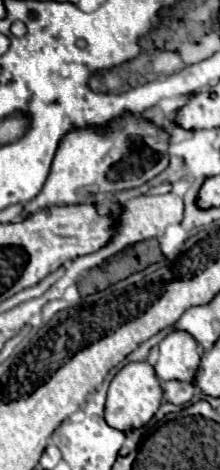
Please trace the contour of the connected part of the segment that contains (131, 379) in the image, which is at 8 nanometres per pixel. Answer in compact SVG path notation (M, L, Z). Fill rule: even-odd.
M144 360L144 362L128 362L118 374L112 378L110 388L108 388L108 400L106 400L106 422L112 428L118 428L122 432L128 432L132 428L140 428L148 424L148 420L156 414L160 408L162 400L162 384L156 378L154 366Z

